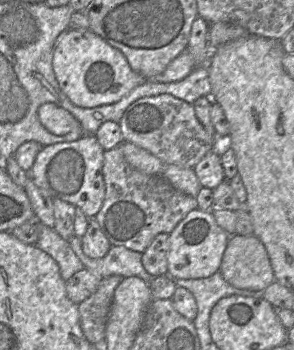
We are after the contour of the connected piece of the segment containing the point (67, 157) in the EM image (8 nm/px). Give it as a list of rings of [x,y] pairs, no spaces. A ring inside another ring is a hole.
[[[84,134],[76,141],[43,146],[28,172],[28,178],[51,198],[70,203],[88,218],[94,218],[101,209],[105,197],[102,173],[104,151],[92,134]]]

